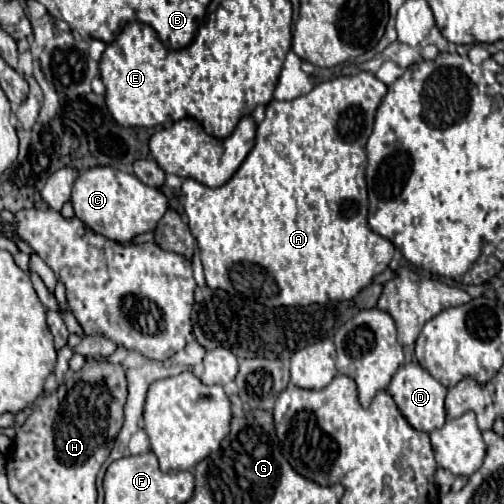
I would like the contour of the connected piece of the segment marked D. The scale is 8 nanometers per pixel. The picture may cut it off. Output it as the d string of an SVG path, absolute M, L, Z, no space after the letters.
M410 362L410 364L402 364L398 368L398 372L394 374L390 386L388 386L390 396L396 400L400 412L404 414L404 418L422 432L432 432L436 428L442 428L442 424L446 422L446 410L444 410L444 398L446 398L446 388L434 380L430 376L430 372L426 372L418 362Z

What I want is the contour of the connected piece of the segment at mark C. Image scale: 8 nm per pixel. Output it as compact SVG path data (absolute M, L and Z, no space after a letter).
M94 166L80 172L78 180L74 182L72 206L76 218L90 230L106 236L108 240L128 242L136 234L152 232L156 228L158 220L168 210L168 198L162 194L162 190L142 184L134 174L110 166Z

